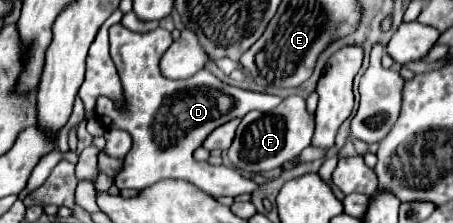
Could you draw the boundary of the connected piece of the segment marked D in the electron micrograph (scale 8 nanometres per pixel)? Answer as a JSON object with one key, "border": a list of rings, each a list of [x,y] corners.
{"border":[[[115,24],[109,32],[111,38],[111,58],[117,66],[123,94],[127,100],[125,114],[115,108],[109,98],[99,98],[95,112],[97,120],[105,128],[125,130],[133,138],[133,148],[123,160],[123,168],[115,176],[115,186],[143,190],[161,180],[185,180],[207,192],[209,196],[239,196],[257,190],[257,184],[243,178],[235,168],[211,166],[207,162],[195,162],[193,150],[203,144],[203,140],[221,124],[243,118],[251,110],[269,112],[283,98],[271,94],[259,94],[243,88],[229,86],[215,78],[211,72],[201,70],[201,74],[187,80],[167,80],[159,72],[159,58],[171,46],[171,32],[157,28],[153,32],[137,34],[127,30],[123,24]]]}

